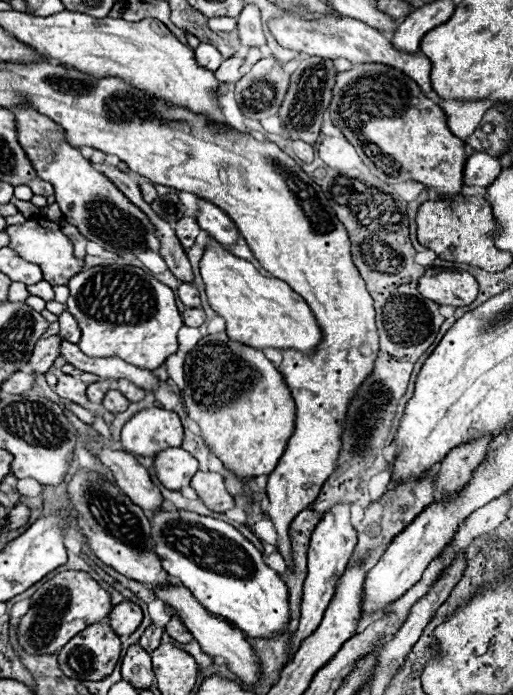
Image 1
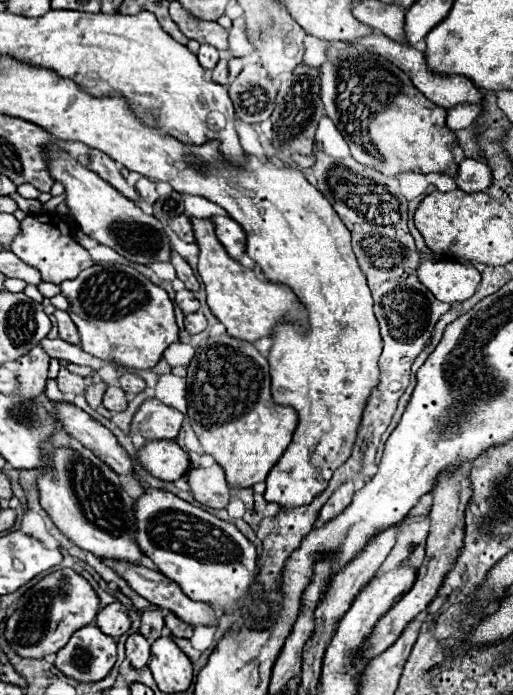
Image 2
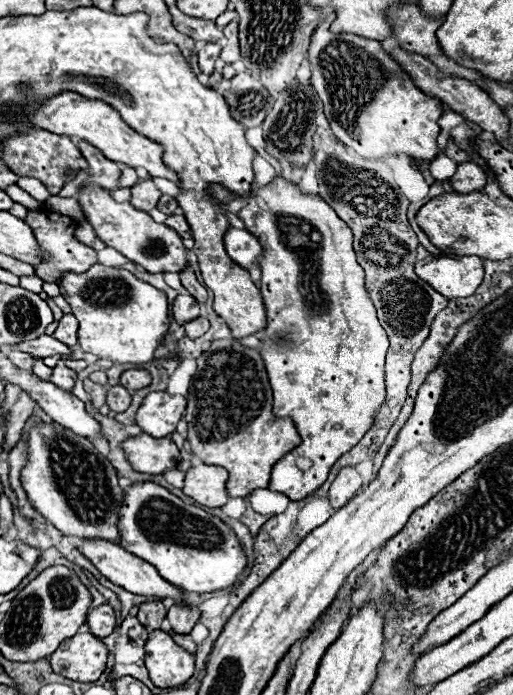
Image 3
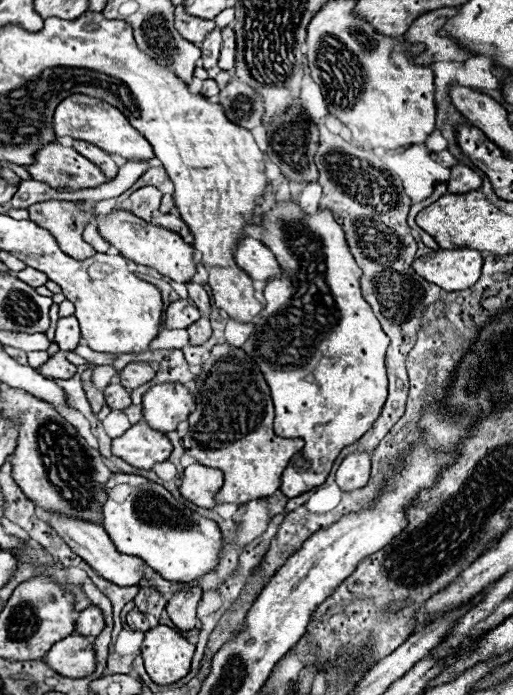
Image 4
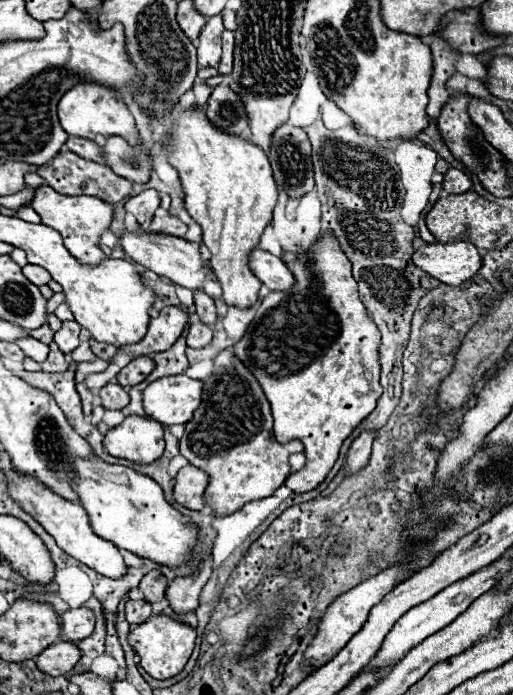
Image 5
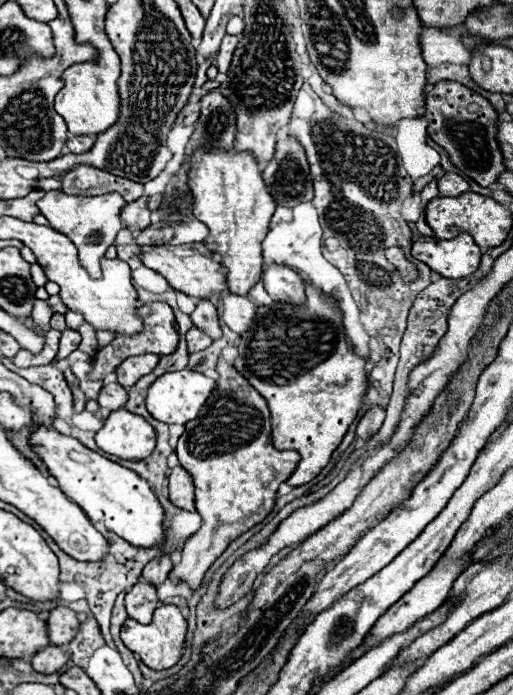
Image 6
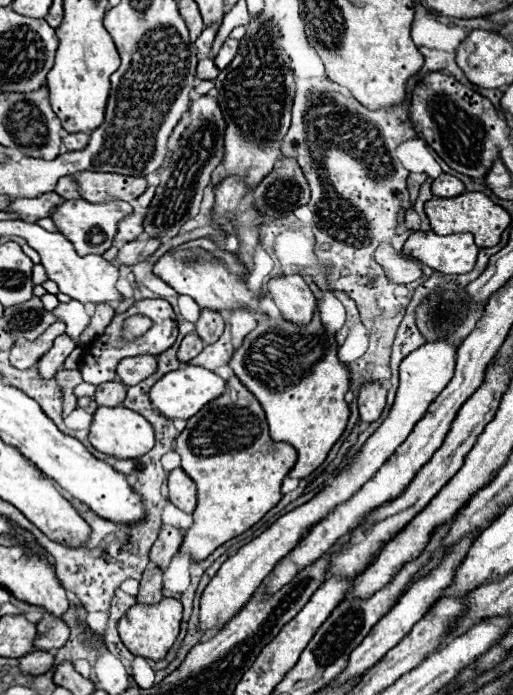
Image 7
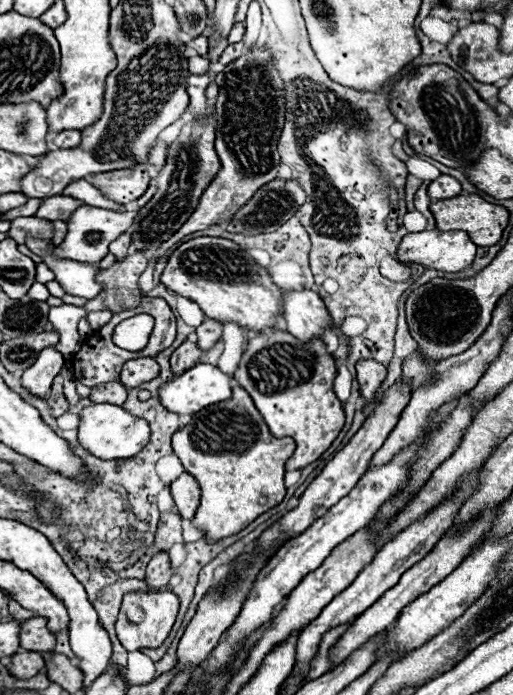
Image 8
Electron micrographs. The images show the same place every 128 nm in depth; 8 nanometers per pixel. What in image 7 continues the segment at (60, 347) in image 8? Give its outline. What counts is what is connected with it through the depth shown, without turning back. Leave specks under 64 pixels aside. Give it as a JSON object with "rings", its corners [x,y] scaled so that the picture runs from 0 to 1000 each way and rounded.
{"rings":[[[136,432],[129,437],[113,437],[109,446],[101,446],[105,455],[113,455],[117,463],[129,466],[129,483],[136,483],[144,492],[152,492],[152,483],[175,463],[175,455],[164,449],[164,440],[148,432]]]}

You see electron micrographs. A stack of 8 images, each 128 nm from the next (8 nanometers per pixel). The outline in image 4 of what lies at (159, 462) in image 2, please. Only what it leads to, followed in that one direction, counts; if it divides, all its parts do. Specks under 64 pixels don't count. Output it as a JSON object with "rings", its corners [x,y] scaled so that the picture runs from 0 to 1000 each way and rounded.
{"rings":[[[281,604],[257,610],[238,627],[218,633],[218,653],[261,673],[292,676],[304,665],[327,662],[335,639],[324,624],[296,619]]]}

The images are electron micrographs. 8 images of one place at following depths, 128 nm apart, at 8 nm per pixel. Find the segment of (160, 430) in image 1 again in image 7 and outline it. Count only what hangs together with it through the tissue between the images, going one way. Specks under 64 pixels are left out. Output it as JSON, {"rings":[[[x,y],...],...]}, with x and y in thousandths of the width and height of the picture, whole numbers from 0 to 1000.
{"rings":[[[363,527],[339,535],[320,538],[292,561],[292,578],[300,581],[300,587],[331,601],[331,604],[366,604],[370,599],[378,599],[390,587],[398,587],[409,576],[417,576],[417,570],[433,570],[433,564],[441,561],[441,547],[433,547],[425,538],[417,538],[405,529],[394,527]]]}

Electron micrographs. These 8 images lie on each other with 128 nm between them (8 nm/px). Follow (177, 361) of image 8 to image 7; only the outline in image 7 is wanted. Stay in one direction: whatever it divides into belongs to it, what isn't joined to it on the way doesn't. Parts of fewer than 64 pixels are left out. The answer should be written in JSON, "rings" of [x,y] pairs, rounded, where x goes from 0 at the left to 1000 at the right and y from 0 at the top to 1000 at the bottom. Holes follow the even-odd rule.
{"rings":[[[394,446],[390,458],[382,463],[382,478],[386,483],[394,483],[394,489],[402,489],[402,495],[413,495],[429,486],[429,481],[437,478],[437,460],[425,449],[413,446]],[[366,481],[355,486],[351,501],[347,501],[347,518],[351,521],[370,521],[374,515],[382,515],[394,504],[398,504],[398,492],[382,483],[382,481]]]}

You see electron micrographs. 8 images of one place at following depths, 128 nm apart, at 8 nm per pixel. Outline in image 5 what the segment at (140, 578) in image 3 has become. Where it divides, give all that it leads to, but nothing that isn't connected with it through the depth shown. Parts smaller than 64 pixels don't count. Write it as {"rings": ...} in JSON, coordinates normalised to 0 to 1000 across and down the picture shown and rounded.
{"rings":[[[27,673],[12,676],[12,699],[16,699],[16,714],[23,714],[23,719],[51,740],[58,740],[74,754],[82,754],[82,760],[109,777],[109,783],[129,797],[144,800],[160,812],[183,817],[187,823],[195,823],[211,832],[234,832],[246,826],[246,812],[242,812],[242,803],[234,800],[230,788],[222,783],[214,783],[211,777],[195,774],[179,763],[179,757],[172,751],[172,740],[156,725],[136,722],[136,719],[113,714],[109,708],[97,708],[97,702],[90,702],[78,691],[58,691],[58,685],[43,685],[39,679],[27,679]]]}

